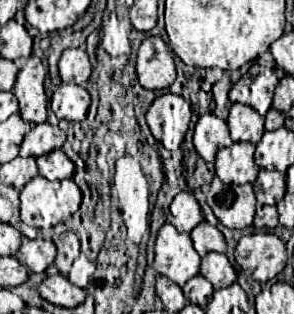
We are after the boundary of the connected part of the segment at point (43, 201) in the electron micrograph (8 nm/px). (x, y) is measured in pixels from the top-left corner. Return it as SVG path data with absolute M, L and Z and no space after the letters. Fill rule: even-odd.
M38 175L20 193L20 213L22 213L22 221L26 225L30 225L30 227L36 227L36 229L54 227L58 223L64 223L70 215L74 215L78 211L78 207L80 207L80 201L82 201L82 193L72 179L48 181L48 179L44 179L44 177Z

